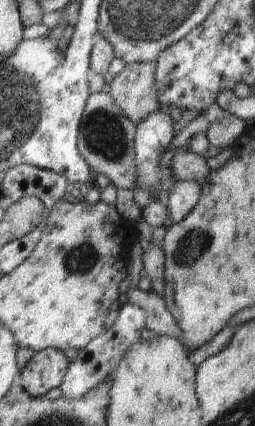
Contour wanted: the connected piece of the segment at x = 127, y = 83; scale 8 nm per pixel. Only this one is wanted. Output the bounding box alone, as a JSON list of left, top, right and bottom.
[110,62,160,126]

